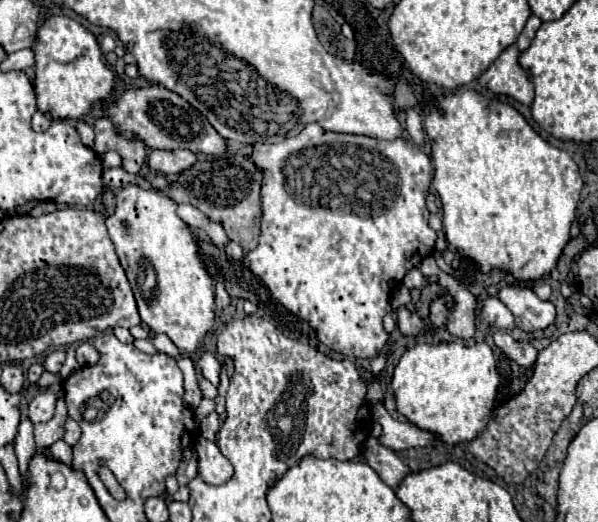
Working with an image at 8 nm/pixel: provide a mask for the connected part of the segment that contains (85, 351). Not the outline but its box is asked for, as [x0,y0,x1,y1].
[78,341,100,367]

